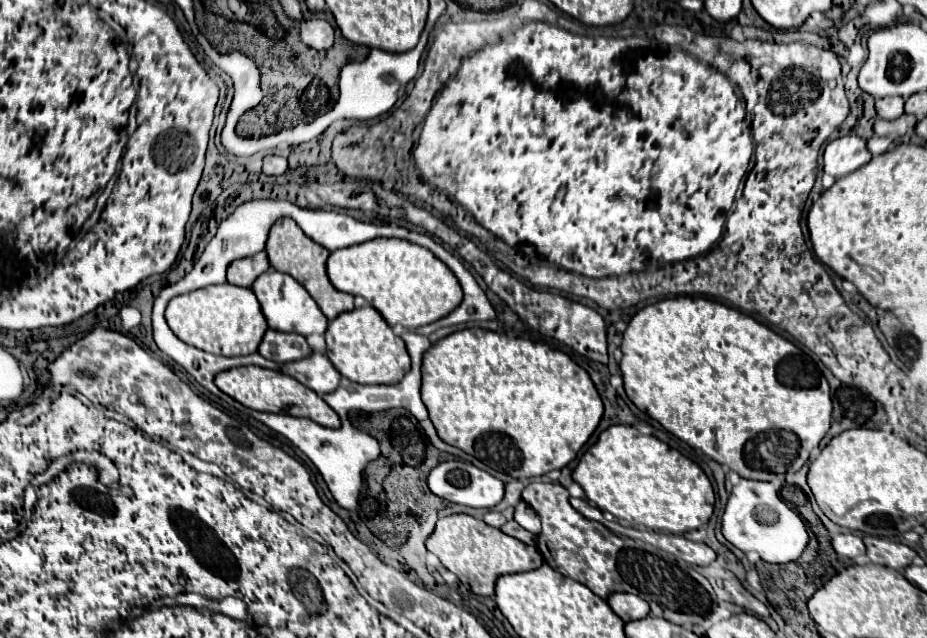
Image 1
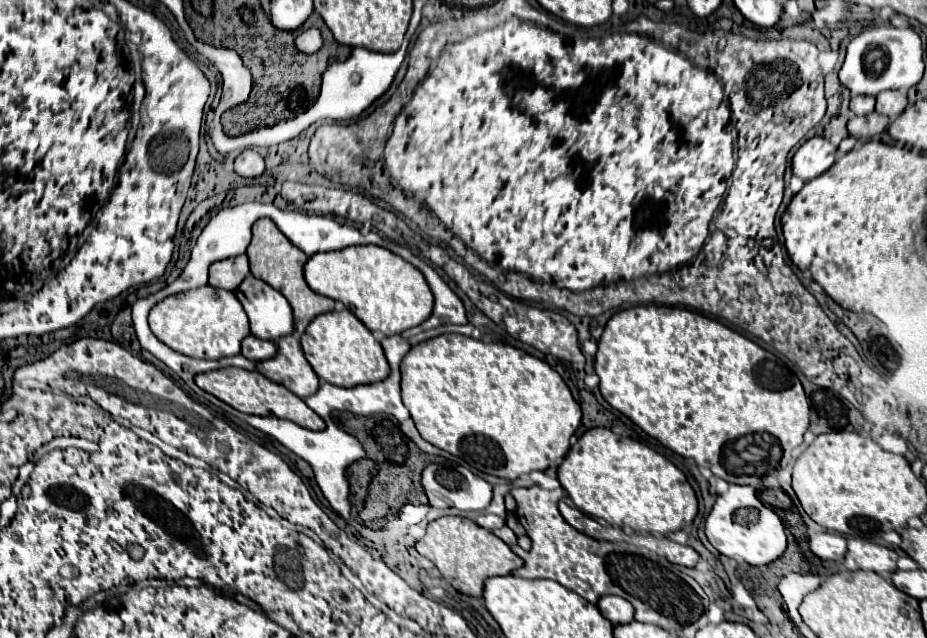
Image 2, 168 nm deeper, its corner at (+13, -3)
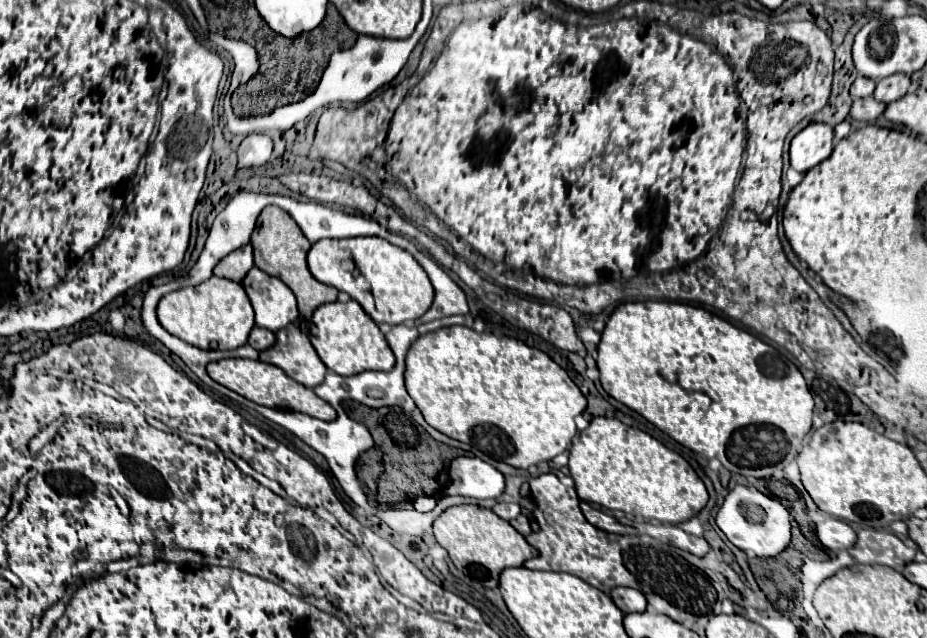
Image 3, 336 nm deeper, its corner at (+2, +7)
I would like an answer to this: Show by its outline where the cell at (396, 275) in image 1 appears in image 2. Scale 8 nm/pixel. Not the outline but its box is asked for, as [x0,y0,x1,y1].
[305,246,435,336]

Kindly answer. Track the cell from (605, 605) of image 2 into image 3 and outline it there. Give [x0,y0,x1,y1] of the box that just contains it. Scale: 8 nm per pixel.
[610,588,646,614]

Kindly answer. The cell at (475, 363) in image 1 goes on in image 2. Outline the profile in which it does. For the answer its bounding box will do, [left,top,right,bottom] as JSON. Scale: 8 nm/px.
[401,334,581,480]

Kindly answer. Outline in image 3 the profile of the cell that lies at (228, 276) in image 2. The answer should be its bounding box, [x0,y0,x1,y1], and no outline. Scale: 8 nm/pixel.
[214,244,254,282]

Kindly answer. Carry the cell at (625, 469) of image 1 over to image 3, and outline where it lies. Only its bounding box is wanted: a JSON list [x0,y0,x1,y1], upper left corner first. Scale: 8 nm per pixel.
[568,418,708,524]

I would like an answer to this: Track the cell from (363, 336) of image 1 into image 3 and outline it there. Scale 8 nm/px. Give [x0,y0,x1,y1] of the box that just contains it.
[308,300,394,376]

